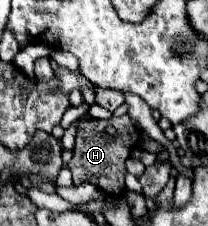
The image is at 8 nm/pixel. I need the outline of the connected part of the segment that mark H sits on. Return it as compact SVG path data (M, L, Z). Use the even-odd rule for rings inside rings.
M128 116L122 118L110 118L110 120L78 120L78 132L76 132L76 144L74 144L74 154L72 160L68 164L74 184L80 182L92 182L94 186L98 186L104 194L108 196L120 196L124 192L124 176L126 176L126 168L124 162L130 156L130 150L134 144L140 142L140 134L138 130L132 126ZM106 126L114 126L116 128L116 136L110 136L106 132Z

